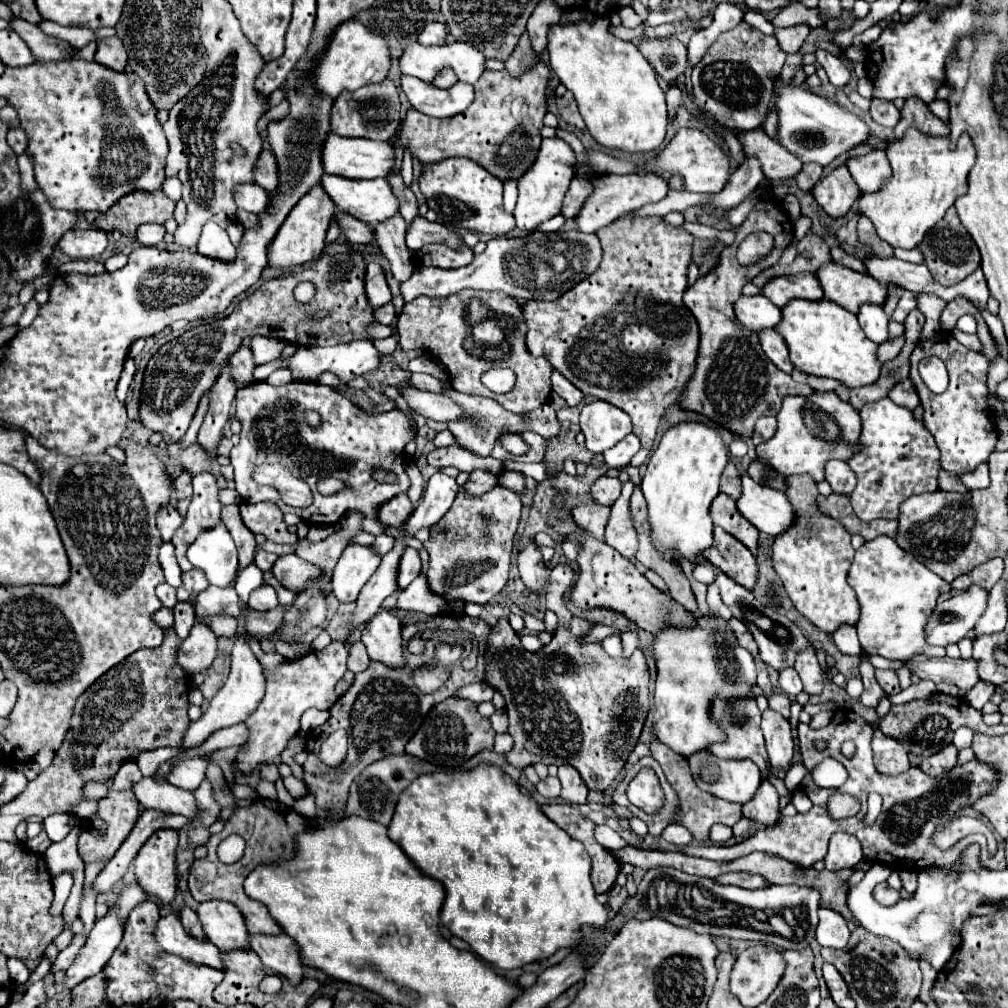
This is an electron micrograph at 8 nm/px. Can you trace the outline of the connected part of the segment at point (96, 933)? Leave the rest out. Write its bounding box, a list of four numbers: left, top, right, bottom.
[66,907,124,987]

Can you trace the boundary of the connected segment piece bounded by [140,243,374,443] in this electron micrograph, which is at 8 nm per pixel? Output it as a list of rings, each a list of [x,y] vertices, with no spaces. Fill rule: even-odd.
[[[346,243],[326,245],[322,257],[318,259],[318,269],[312,267],[282,273],[242,299],[226,319],[190,329],[180,337],[180,341],[162,345],[144,371],[140,423],[160,435],[166,435],[170,443],[176,443],[188,429],[200,397],[210,391],[222,365],[238,349],[244,337],[264,333],[268,337],[298,345],[338,345],[354,339],[368,339],[364,327],[374,319],[372,307],[368,305],[362,289],[364,271],[366,265],[362,255],[352,251]],[[300,281],[312,281],[318,287],[318,295],[308,305],[300,305],[292,297],[292,291]],[[322,311],[326,313],[324,321],[314,321],[312,315]]]

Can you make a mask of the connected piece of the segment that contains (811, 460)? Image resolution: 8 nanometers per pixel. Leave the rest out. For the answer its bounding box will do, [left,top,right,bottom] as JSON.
[756,391,860,481]

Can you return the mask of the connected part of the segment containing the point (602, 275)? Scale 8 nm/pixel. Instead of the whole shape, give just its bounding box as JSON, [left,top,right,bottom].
[522,213,698,467]

